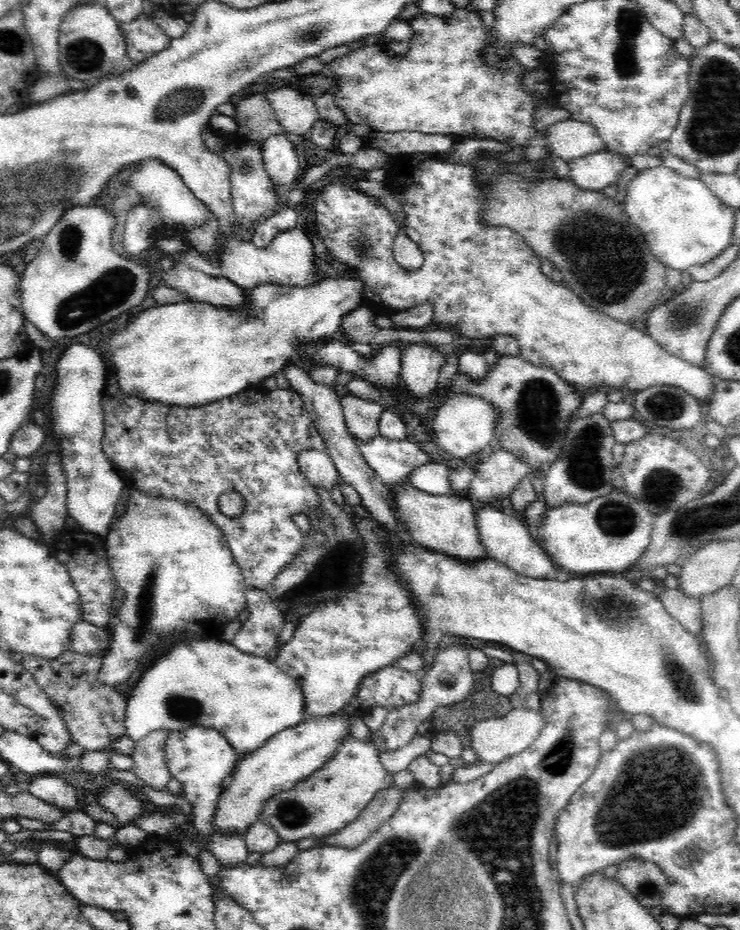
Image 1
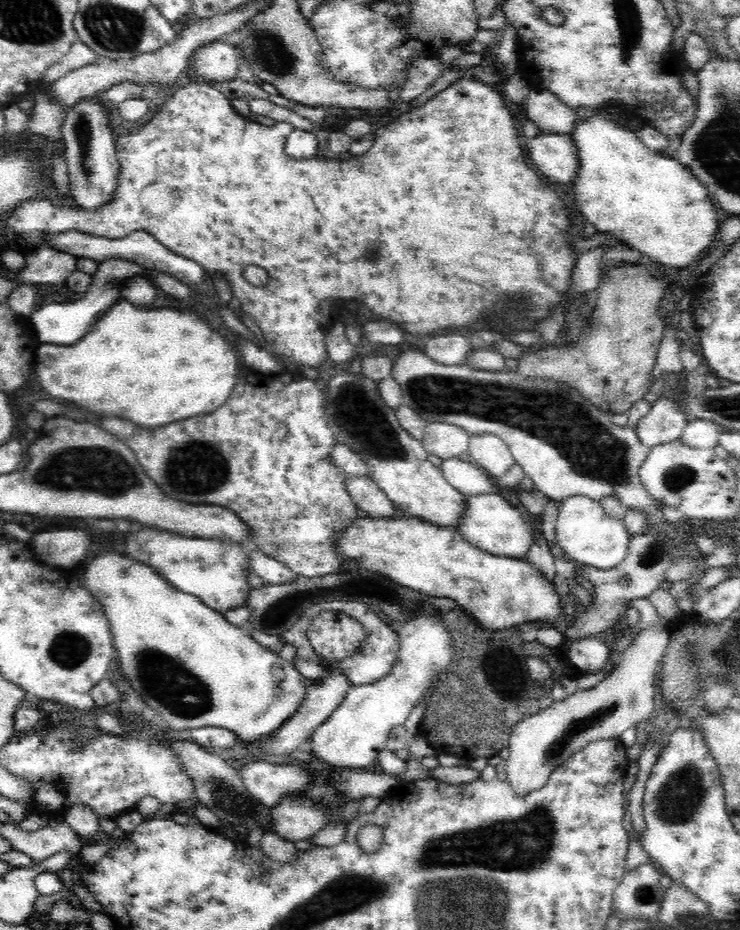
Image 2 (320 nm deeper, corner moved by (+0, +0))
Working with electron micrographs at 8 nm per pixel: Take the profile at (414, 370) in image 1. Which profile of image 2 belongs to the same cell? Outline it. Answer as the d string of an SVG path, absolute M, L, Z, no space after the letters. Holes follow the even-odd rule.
M460 334L437 335L425 344L426 355L446 365L464 365L466 357L474 350L465 336Z

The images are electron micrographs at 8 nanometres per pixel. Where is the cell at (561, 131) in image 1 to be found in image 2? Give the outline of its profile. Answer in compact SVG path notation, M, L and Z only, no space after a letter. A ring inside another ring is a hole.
M531 86L523 108L529 120L546 134L568 134L576 130L576 110L562 102L554 93Z

